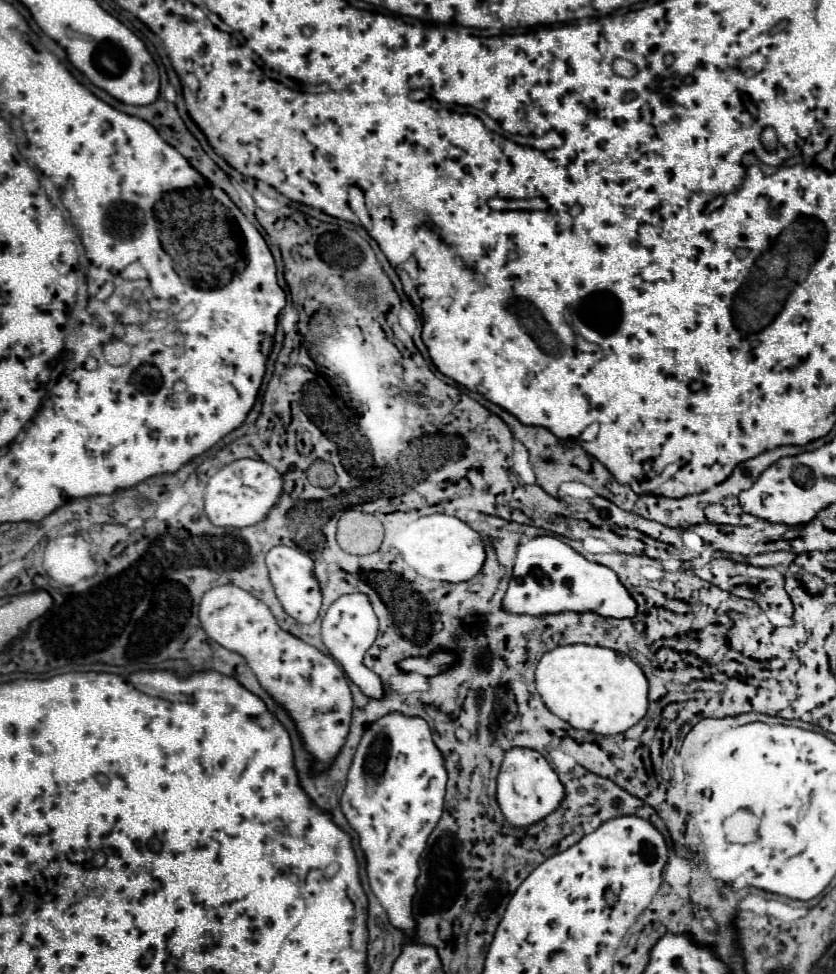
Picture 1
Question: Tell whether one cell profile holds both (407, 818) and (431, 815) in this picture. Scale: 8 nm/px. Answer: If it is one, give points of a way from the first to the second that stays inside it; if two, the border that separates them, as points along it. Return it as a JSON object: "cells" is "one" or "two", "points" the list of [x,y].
{"cells":"one","points":[[416,814]]}

